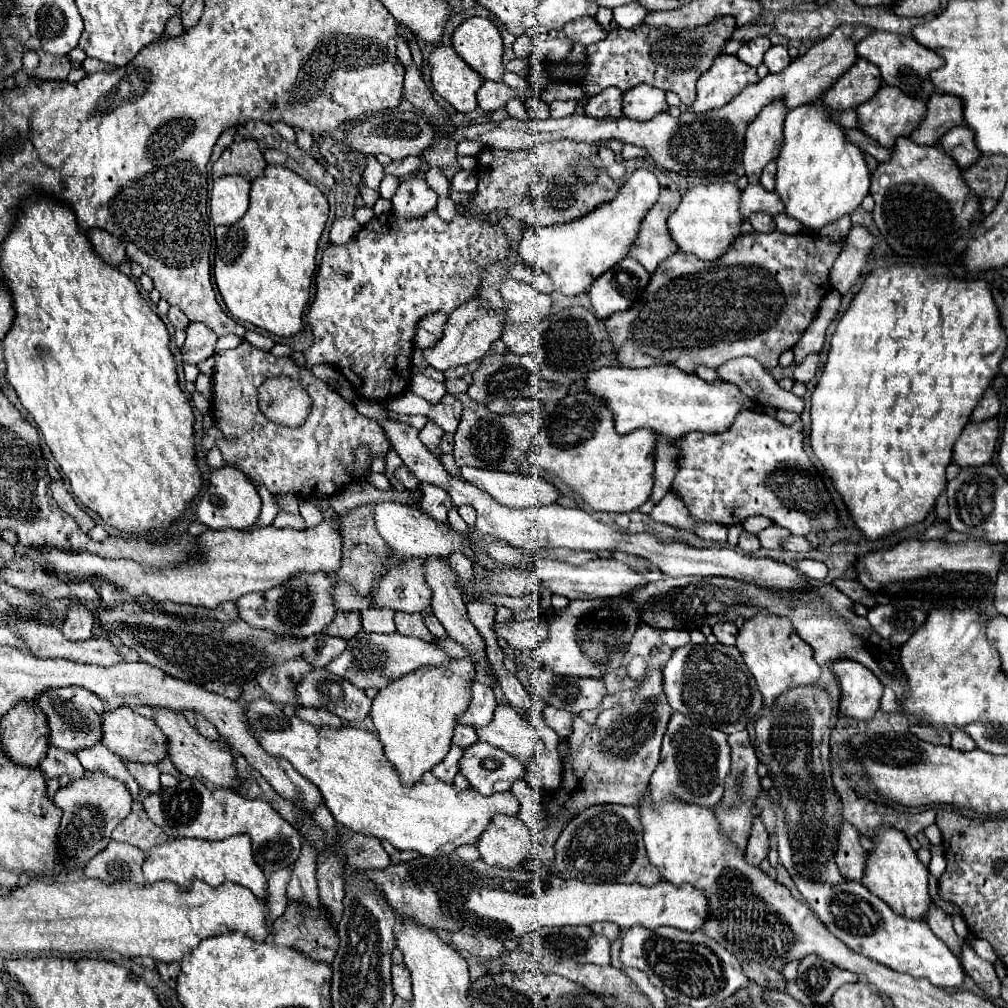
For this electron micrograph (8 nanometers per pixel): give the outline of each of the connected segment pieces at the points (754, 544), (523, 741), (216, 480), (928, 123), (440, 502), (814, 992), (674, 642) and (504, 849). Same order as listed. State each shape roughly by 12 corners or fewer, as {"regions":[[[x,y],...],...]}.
{"regions":[[[742,531],[738,547],[748,555],[762,549],[758,537]],[[496,705],[478,741],[524,765],[544,751],[534,727],[510,705]],[[234,467],[212,469],[196,519],[208,529],[246,529],[260,497]],[[934,93],[910,139],[936,145],[962,123],[962,101]],[[430,483],[420,485],[420,505],[446,523],[452,509],[448,493]],[[804,957],[796,985],[826,1005],[834,991],[858,977],[818,957]],[[660,631],[662,643],[678,649],[690,641],[686,631]],[[492,817],[476,847],[484,863],[516,869],[534,855],[526,825]]]}

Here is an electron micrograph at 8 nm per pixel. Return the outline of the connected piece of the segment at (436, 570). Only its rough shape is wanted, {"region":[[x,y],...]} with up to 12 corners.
{"region":[[426,557],[432,613],[486,667],[484,639],[466,619],[454,569]]}

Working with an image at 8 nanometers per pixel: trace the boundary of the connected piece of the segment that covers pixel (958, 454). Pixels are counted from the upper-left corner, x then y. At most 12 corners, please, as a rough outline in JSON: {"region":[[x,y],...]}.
{"region":[[998,421],[968,423],[954,445],[960,469],[992,459]]}

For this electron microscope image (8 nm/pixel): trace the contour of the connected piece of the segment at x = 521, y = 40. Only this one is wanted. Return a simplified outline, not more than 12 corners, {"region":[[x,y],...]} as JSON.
{"region":[[528,35],[516,37],[516,57],[530,57],[534,51]]}

